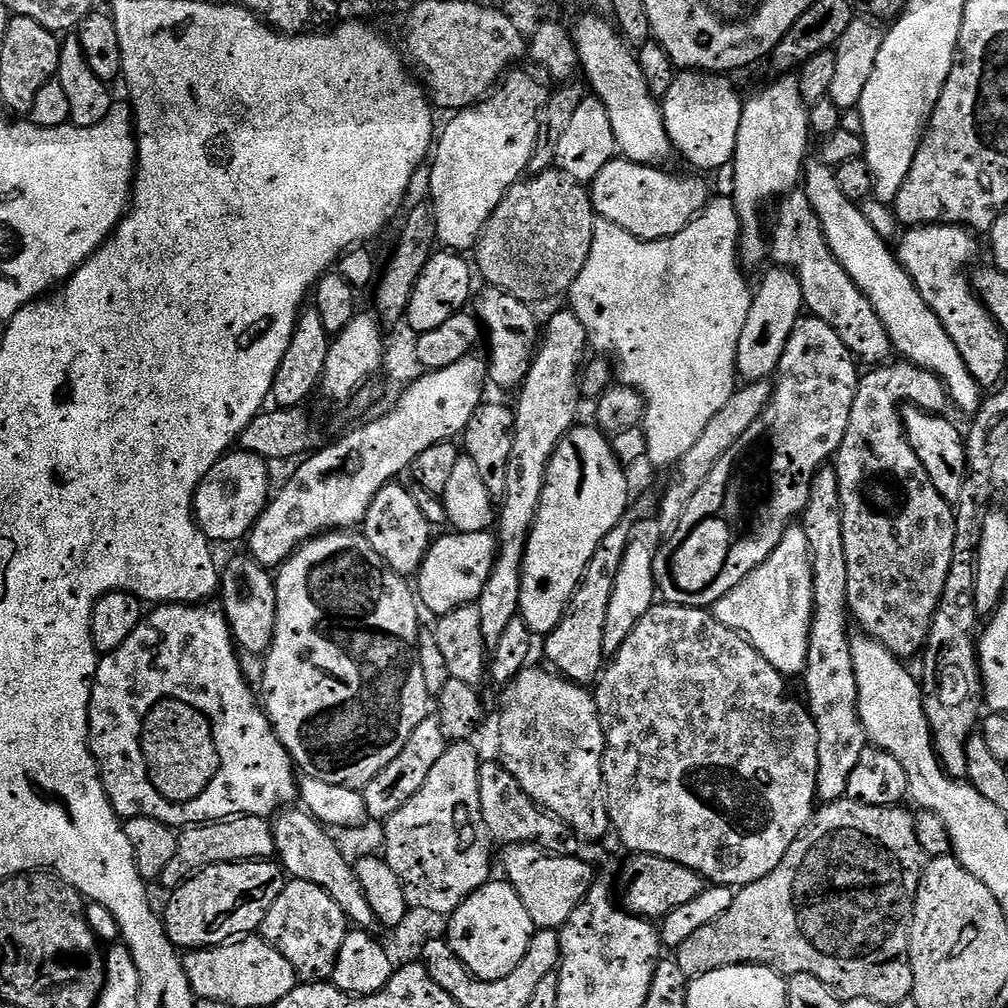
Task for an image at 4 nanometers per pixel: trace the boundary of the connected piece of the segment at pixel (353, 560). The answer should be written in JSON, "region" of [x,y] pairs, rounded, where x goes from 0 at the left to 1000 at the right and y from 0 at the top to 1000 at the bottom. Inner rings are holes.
{"region":[[[334,526],[322,528],[320,532],[312,532],[294,545],[294,549],[283,560],[279,560],[273,568],[274,592],[276,593],[276,609],[272,617],[272,631],[265,647],[261,648],[262,664],[258,667],[258,683],[256,679],[256,694],[260,699],[266,715],[270,718],[275,732],[284,740],[290,749],[290,757],[302,770],[319,772],[319,776],[327,776],[331,780],[343,780],[360,784],[380,762],[403,740],[407,728],[427,710],[427,691],[423,685],[423,676],[419,673],[419,661],[415,657],[413,641],[417,637],[417,607],[414,592],[407,582],[406,576],[389,567],[379,558],[379,554],[367,542],[367,538],[353,526]]]}

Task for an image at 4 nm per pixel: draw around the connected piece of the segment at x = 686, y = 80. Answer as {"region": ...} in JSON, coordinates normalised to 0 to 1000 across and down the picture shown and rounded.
{"region":[[[679,69],[672,74],[671,79],[661,89],[657,97],[659,109],[659,124],[661,133],[665,137],[670,154],[676,155],[683,163],[688,163],[695,172],[706,171],[709,167],[721,168],[729,160],[732,145],[732,125],[736,125],[736,113],[739,100],[734,99],[730,87],[723,76],[718,73],[707,73],[693,69]]]}

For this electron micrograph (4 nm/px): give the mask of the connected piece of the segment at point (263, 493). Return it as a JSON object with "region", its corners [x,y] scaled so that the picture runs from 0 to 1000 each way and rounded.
{"region":[[[230,446],[210,463],[204,474],[200,474],[194,484],[194,493],[190,495],[190,509],[207,537],[219,536],[226,540],[229,536],[241,537],[245,533],[256,513],[266,503],[266,464],[267,457],[260,453]]]}

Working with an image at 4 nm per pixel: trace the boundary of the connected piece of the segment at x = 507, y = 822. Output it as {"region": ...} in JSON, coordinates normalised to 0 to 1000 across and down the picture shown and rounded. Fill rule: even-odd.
{"region":[[[481,753],[474,764],[474,788],[476,789],[476,815],[481,826],[484,825],[496,836],[531,837],[537,843],[543,843],[550,849],[570,849],[576,843],[577,834],[562,815],[540,805],[530,797],[514,780],[514,772],[502,764],[495,753]]]}

